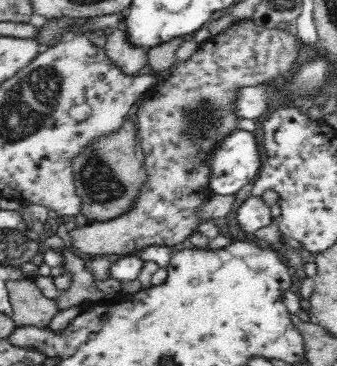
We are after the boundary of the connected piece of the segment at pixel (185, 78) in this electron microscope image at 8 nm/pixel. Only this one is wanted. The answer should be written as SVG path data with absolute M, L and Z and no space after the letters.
M251 19L239 20L224 32L217 35L210 35L206 41L203 41L199 45L199 48L193 53L193 56L191 56L189 60L179 62L177 66L175 66L175 69L169 74L169 77L159 81L153 88L150 88L150 90L142 96L141 102L138 103L136 112L136 131L137 139L139 139L138 144L141 144L142 154L144 155L144 170L146 170L147 173L147 180L144 180L144 185L138 192L134 203L130 206L130 209L127 209L123 214L120 214L118 217L112 218L111 220L103 222L92 221L83 227L75 227L70 232L70 237L72 238L71 249L87 259L100 257L101 255L114 258L135 254L148 246L159 245L173 247L180 243L184 244L185 238L187 238L189 234L196 232L195 229L201 224L202 218L199 217L199 213L197 212L199 212L199 208L201 208L203 204L207 204L209 196L212 195L211 189L209 189L209 174L211 174L211 169L209 169L209 165L207 165L207 161L205 161L207 160L207 154L215 152L215 150L219 148L221 140L223 140L225 136L229 136L229 134L237 128L239 118L233 113L233 108L235 108L235 105L233 104L235 104L235 98L237 98L237 90L243 88L243 86L265 85L267 82L271 82L271 80L277 78L277 76L287 74L287 72L295 66L295 62L297 63L297 60L299 60L299 52L302 51L303 43L297 39L297 36L294 35L294 32L290 28L285 31L276 28L263 28L261 25L255 24Z

